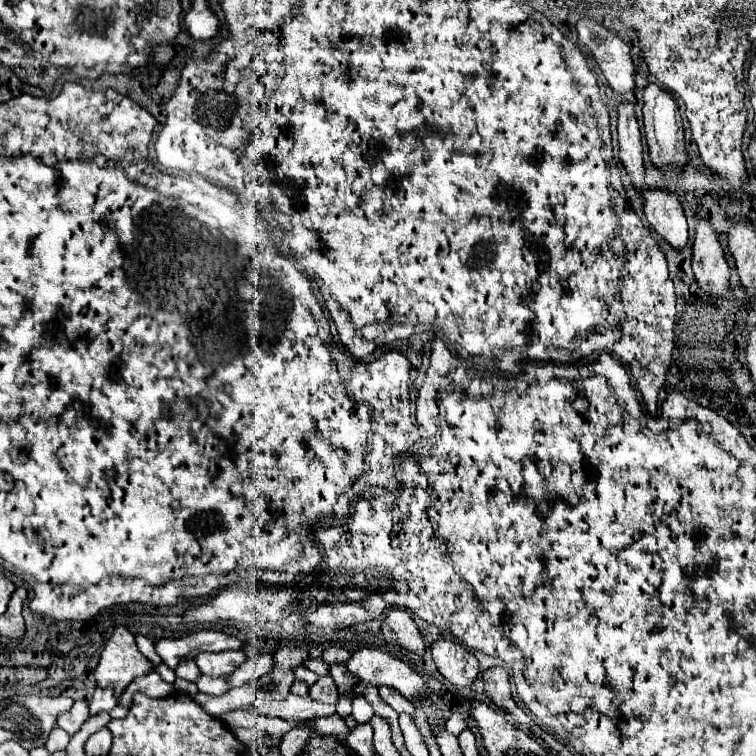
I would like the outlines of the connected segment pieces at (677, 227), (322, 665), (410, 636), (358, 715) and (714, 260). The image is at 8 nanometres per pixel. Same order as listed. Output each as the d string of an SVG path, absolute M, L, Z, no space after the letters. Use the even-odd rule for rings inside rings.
M645 189L643 211L649 225L675 249L687 245L687 221L677 193L667 189Z
M311 657L311 659L307 659L307 661L303 663L303 667L311 669L311 671L317 673L317 675L327 675L327 663L325 663L321 657Z
M391 609L381 625L381 633L393 645L409 649L417 655L425 653L425 637L421 635L419 627L411 619L411 615L403 609Z
M361 695L353 697L353 713L351 713L351 717L357 723L367 723L373 717L373 709L369 707L369 703L365 703L365 699Z
M697 217L693 241L693 273L709 295L721 295L729 285L729 265L717 233L707 217Z

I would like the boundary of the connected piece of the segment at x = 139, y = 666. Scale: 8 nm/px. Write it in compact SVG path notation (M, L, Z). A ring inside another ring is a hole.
M115 627L95 669L97 685L103 689L113 687L115 697L119 697L135 677L147 675L149 671L153 671L153 665L139 653L133 633L125 627Z

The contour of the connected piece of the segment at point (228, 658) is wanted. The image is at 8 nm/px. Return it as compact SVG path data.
M219 651L219 653L197 653L193 659L201 673L211 675L211 677L227 677L231 675L243 661L245 653L243 651Z

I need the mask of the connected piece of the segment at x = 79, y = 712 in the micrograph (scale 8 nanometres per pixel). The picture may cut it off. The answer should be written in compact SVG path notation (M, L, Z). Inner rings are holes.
M75 701L69 711L61 713L57 717L57 725L61 729L65 729L69 735L73 735L73 733L77 733L81 729L81 725L87 721L87 717L89 717L87 703L85 701Z

